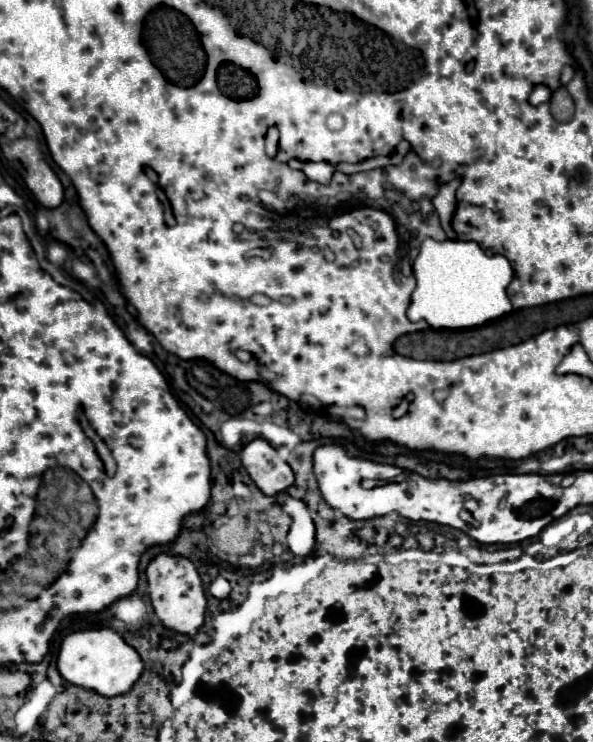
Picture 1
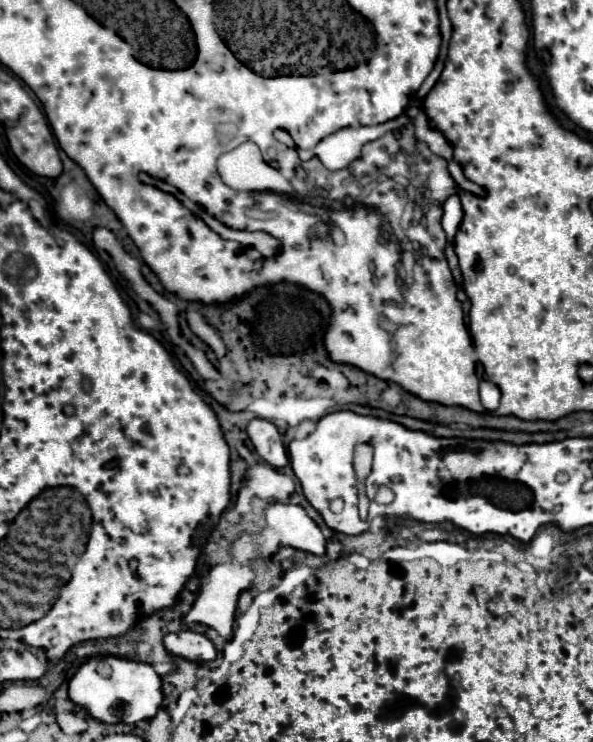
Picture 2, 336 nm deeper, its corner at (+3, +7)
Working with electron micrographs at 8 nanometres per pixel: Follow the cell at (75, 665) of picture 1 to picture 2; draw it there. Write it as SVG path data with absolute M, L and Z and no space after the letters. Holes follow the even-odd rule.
M116 655L90 657L80 665L68 683L70 699L84 705L102 723L136 723L156 715L162 703L162 681L150 663L130 661Z

